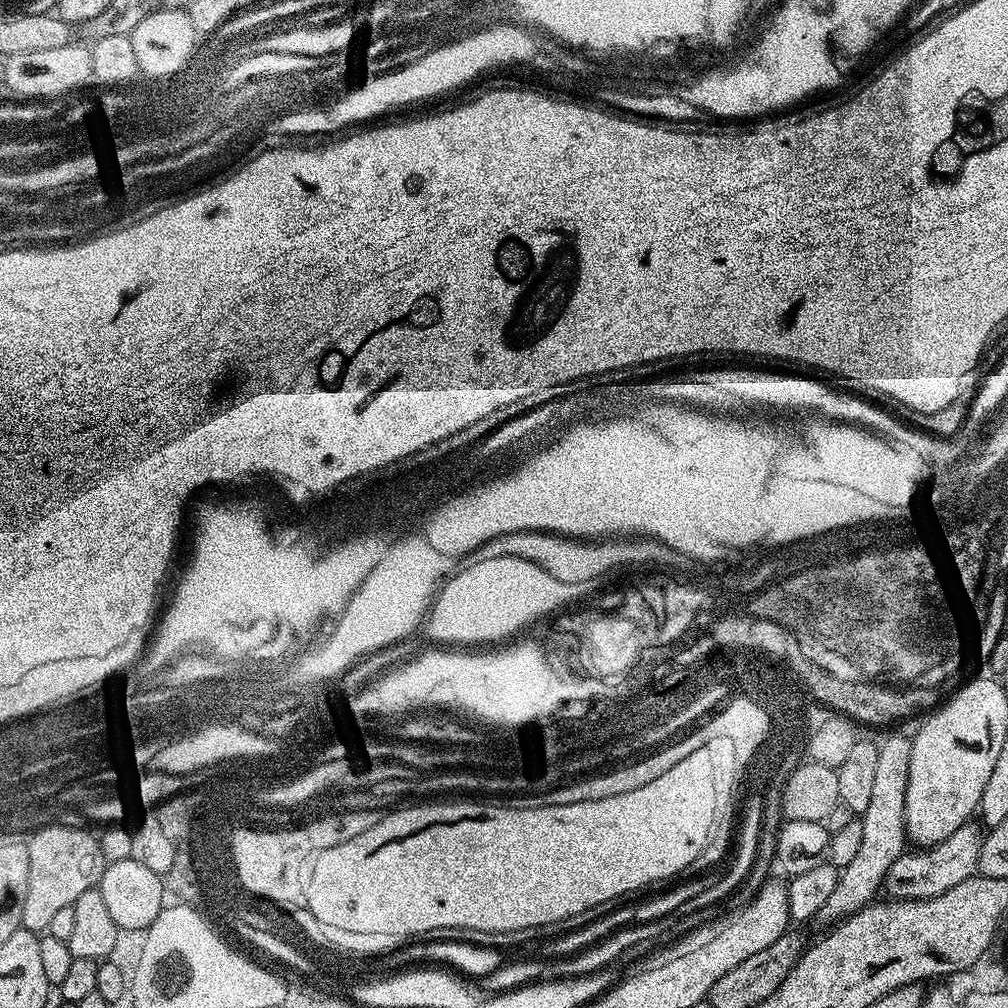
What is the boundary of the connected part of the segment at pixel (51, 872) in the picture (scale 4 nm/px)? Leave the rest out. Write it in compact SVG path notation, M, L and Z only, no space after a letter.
M52 822L37 827L40 829L27 837L30 882L26 882L26 898L22 902L20 922L23 928L37 934L48 929L57 910L72 906L81 894L86 894L86 890L97 887L106 867L99 839L80 828L66 827L70 826Z

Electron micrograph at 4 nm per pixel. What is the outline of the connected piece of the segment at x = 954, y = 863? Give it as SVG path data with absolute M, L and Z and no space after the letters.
M969 822L958 826L950 838L938 842L932 848L906 850L884 876L883 891L894 900L925 900L946 894L946 890L958 886L958 882L966 882L966 878L977 875L985 838L985 833L982 828L980 832L979 827L979 823Z

